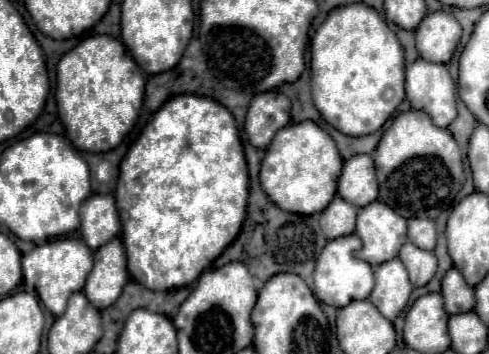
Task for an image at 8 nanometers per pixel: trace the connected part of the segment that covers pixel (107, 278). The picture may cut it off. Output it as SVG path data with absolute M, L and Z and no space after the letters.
M115 237L115 241L109 241L95 251L95 265L87 277L83 293L97 309L107 309L119 299L127 281L125 249L121 239Z

